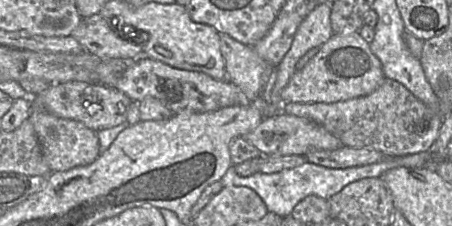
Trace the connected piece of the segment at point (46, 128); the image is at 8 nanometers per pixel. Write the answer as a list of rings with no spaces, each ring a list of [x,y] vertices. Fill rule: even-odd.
[[[31,102],[28,118],[34,126],[42,154],[51,173],[86,166],[101,154],[97,132],[81,122],[57,117]]]

